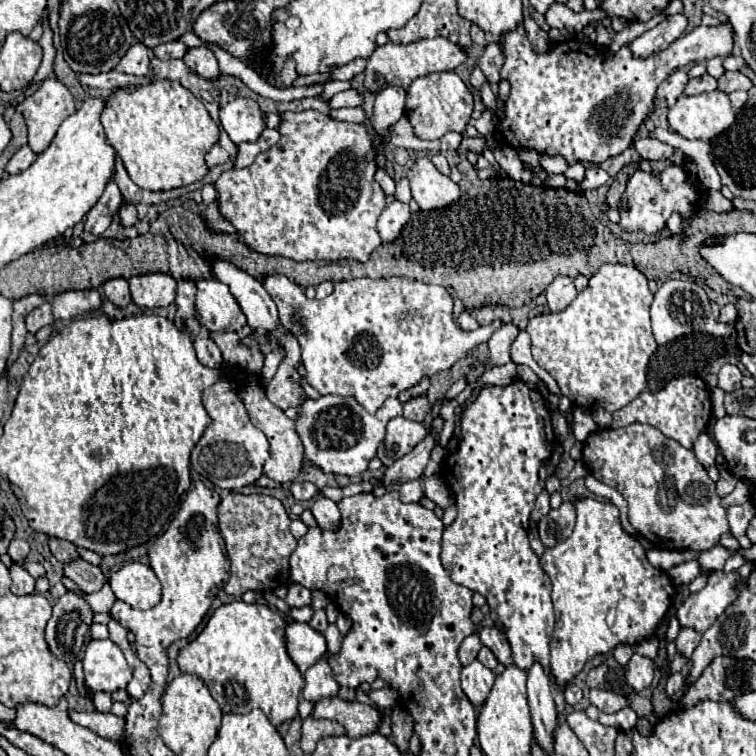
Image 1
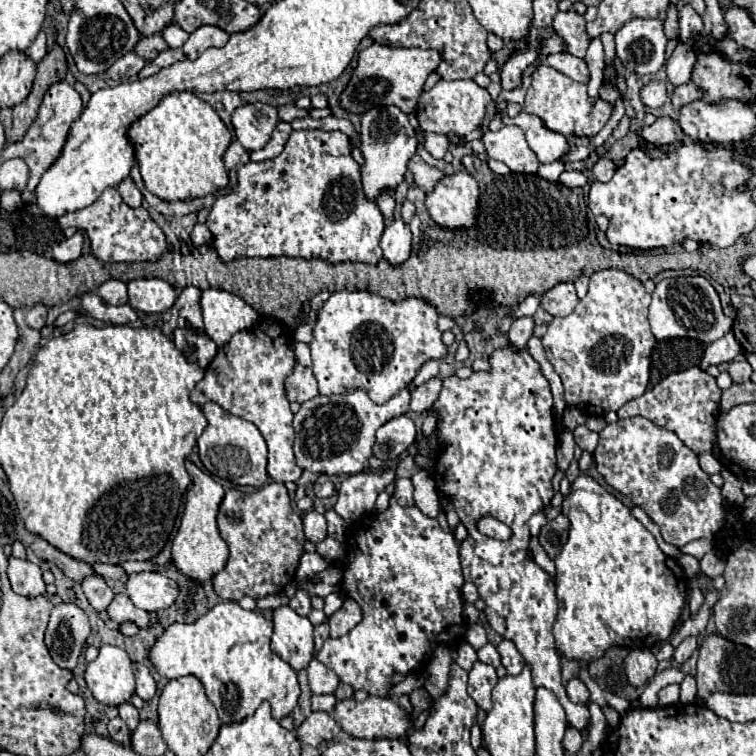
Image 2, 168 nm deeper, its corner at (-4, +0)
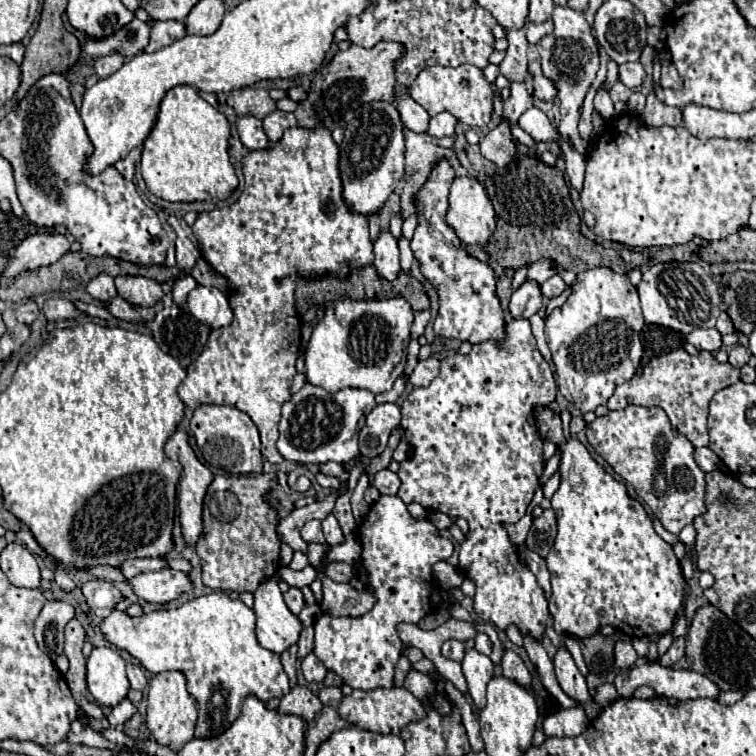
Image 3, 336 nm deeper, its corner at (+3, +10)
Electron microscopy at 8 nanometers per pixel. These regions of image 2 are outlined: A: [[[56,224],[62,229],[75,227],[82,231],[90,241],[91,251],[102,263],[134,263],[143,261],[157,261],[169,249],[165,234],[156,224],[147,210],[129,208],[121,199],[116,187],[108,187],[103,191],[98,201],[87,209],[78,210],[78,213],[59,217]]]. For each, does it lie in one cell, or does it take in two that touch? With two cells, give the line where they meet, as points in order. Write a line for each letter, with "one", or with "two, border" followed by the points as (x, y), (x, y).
A: one

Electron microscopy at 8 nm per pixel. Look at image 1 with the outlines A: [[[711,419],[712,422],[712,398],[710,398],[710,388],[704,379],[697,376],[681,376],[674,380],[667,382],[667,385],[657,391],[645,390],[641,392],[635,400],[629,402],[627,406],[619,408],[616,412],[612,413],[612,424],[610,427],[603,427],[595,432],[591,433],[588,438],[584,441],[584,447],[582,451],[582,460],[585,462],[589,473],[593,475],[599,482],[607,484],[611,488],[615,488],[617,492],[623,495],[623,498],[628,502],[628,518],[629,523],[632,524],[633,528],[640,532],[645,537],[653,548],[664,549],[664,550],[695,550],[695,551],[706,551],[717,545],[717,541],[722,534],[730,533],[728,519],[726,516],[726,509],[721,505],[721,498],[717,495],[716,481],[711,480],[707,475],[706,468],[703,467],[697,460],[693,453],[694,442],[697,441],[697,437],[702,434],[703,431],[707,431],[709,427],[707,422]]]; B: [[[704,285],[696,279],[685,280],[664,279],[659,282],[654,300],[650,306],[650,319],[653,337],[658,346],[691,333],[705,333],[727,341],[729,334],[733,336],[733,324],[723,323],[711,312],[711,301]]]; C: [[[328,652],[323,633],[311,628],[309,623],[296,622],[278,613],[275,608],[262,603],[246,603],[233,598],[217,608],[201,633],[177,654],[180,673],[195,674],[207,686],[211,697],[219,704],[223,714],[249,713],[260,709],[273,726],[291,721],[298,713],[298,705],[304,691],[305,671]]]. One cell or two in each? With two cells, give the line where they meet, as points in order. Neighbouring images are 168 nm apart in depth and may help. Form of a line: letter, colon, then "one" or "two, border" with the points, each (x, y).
A: two, border (609, 427), (620, 427), (633, 421), (648, 423), (654, 425), (664, 435), (691, 449)
B: one
C: two, border (289, 618), (284, 627), (284, 645), (288, 657), (303, 675)

